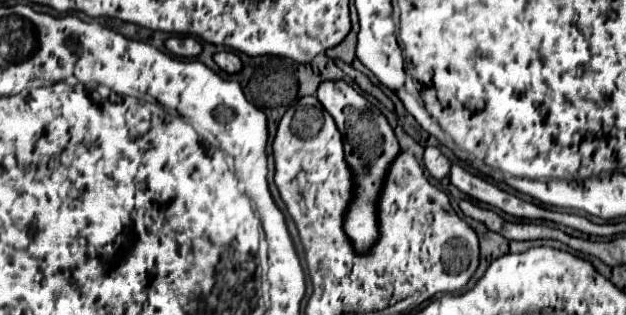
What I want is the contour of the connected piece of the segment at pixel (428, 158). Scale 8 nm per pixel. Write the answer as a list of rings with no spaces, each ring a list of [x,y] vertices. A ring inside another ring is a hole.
[[[426,147],[424,165],[430,171],[430,175],[438,181],[442,181],[444,177],[450,175],[450,161],[436,147]]]

